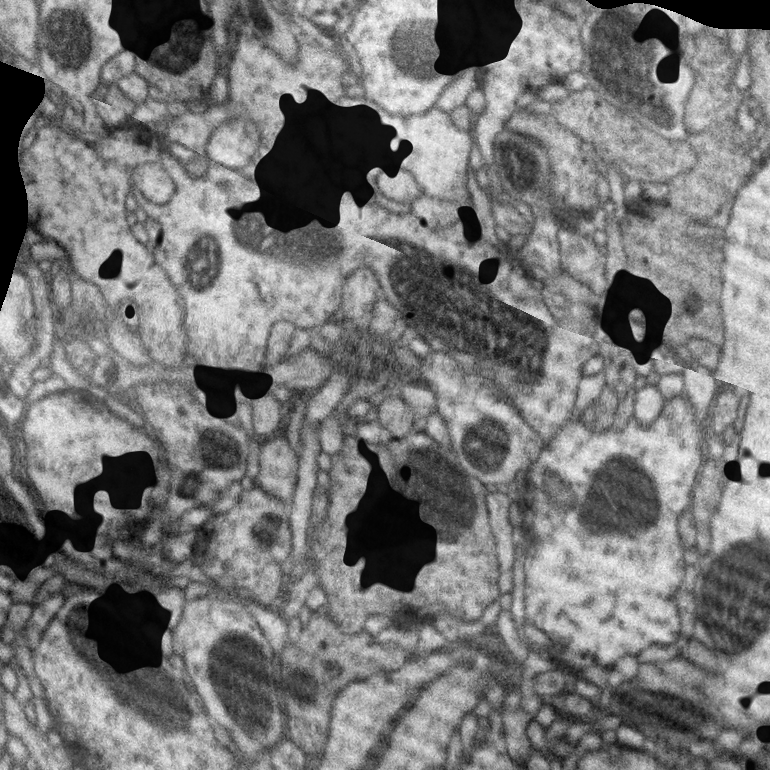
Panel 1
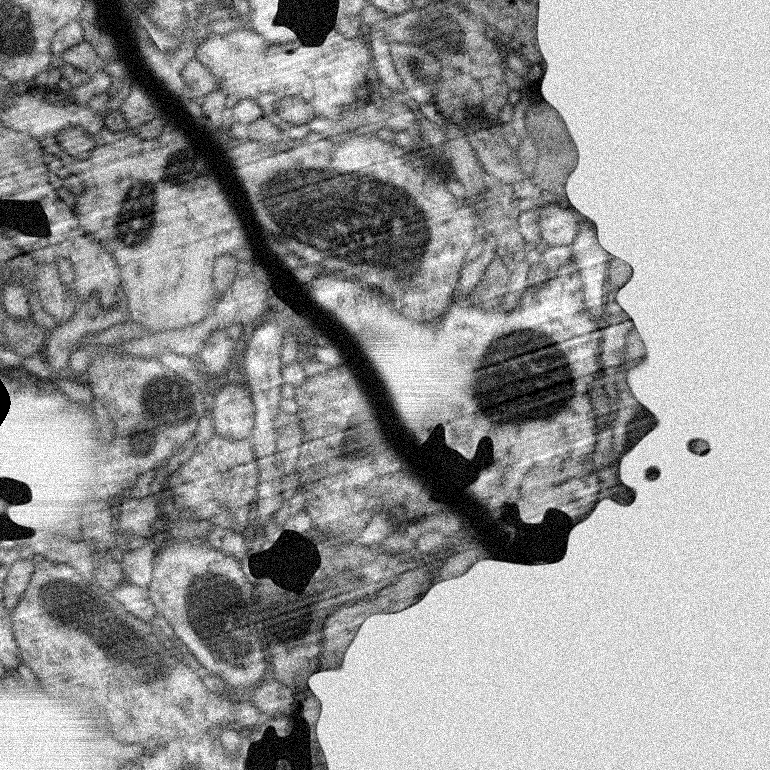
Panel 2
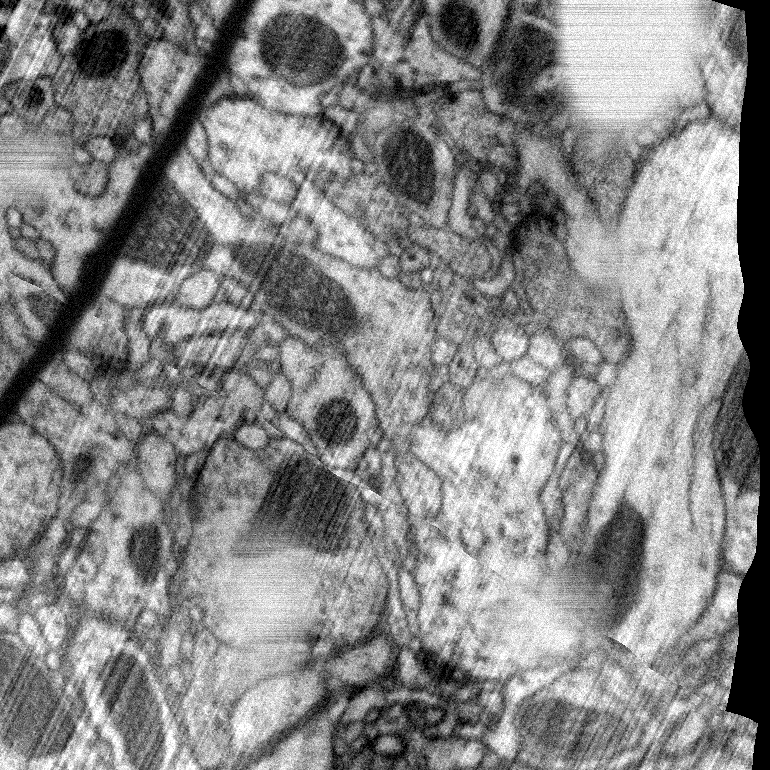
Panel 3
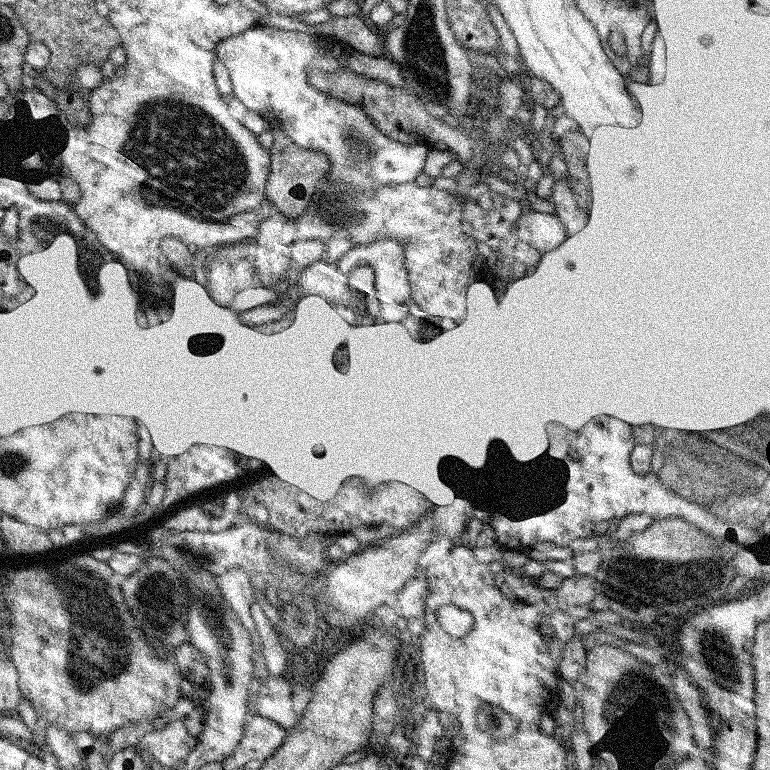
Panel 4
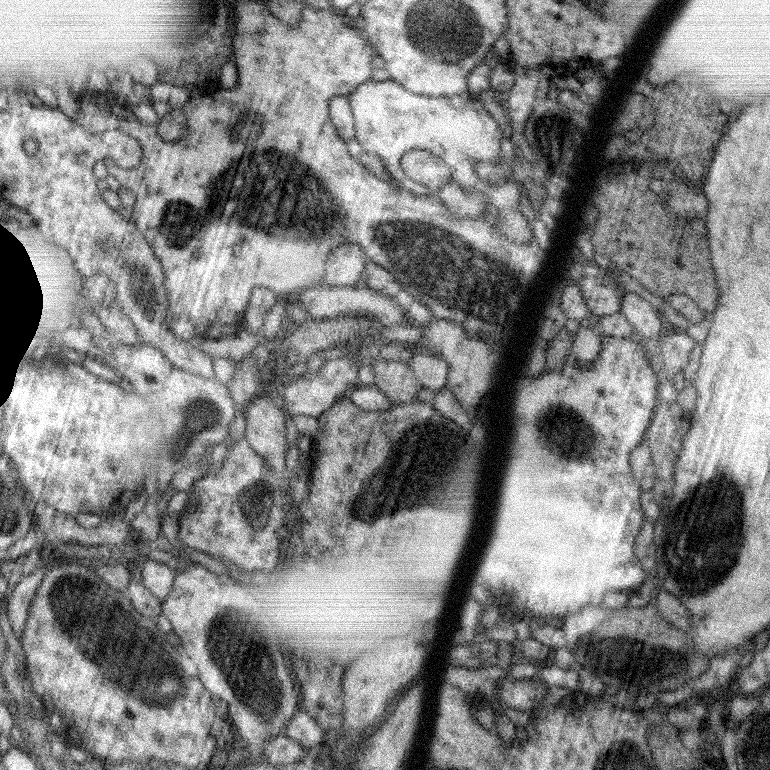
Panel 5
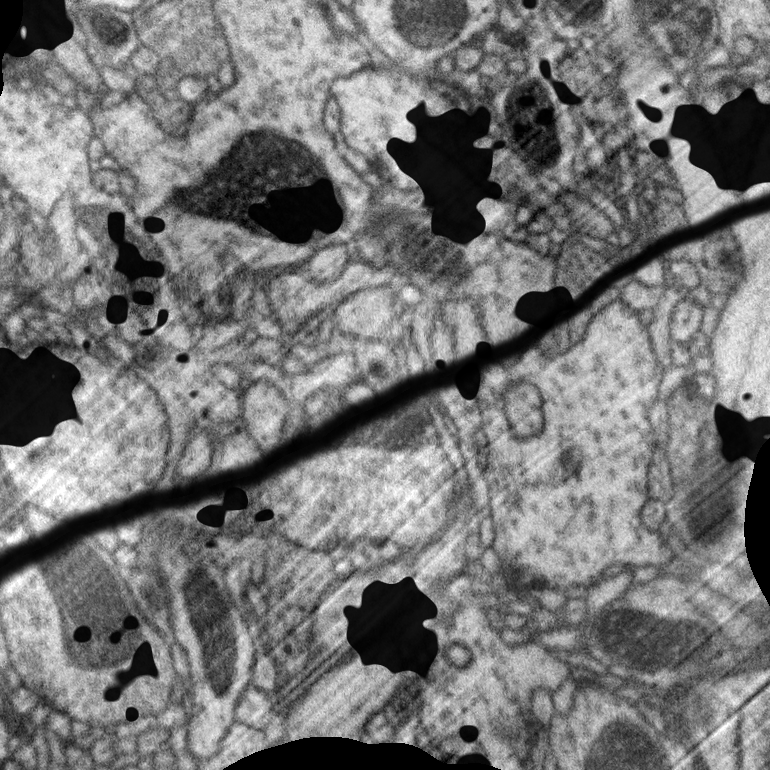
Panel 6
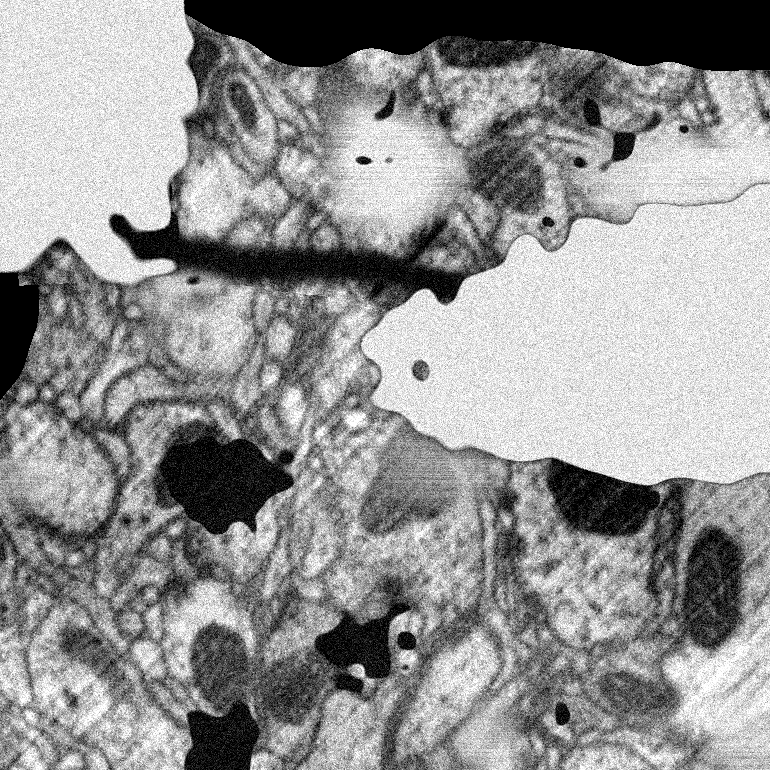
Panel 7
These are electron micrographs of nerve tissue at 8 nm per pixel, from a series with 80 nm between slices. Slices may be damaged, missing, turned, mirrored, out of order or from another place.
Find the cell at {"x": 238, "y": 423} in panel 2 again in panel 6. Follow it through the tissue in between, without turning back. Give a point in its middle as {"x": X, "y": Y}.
{"x": 264, "y": 409}

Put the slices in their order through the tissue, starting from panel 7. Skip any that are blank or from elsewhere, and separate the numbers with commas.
7, 2, 1, 5, 3, 6, 4

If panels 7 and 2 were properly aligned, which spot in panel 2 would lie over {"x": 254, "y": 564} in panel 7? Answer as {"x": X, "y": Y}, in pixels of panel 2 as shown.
{"x": 239, "y": 505}

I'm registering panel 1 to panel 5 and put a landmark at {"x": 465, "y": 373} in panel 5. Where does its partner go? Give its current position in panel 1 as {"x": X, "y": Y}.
{"x": 457, "y": 403}

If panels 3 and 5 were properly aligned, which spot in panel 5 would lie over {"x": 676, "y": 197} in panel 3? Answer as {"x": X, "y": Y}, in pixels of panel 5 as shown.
{"x": 767, "y": 150}

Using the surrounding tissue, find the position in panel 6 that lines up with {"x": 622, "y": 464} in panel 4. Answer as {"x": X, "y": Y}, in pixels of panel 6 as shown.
{"x": 633, "y": 514}

